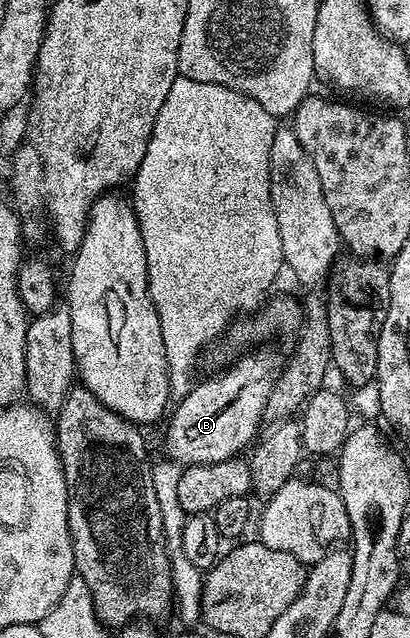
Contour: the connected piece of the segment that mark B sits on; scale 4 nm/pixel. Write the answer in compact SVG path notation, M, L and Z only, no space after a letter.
M257 347L238 356L241 358L226 373L207 381L198 380L187 396L176 402L177 407L172 408L167 419L169 426L165 429L168 460L182 467L210 465L244 454L254 444L263 425L261 417L268 395L275 387L283 363L282 358L265 349L268 348Z

